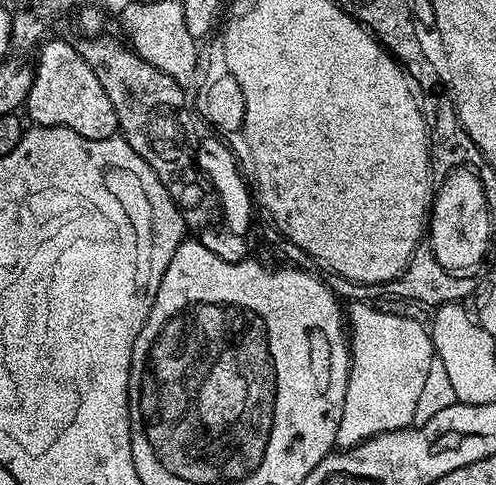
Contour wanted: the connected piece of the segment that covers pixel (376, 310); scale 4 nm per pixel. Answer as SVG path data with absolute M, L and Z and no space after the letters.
M365 301L346 304L343 313L347 318L349 336L349 382L347 395L343 399L343 415L339 419L336 443L338 450L353 449L380 433L410 428L418 420L417 408L421 405L429 372L435 369L433 339L430 330L422 322L387 314L380 307L373 306L372 309Z

